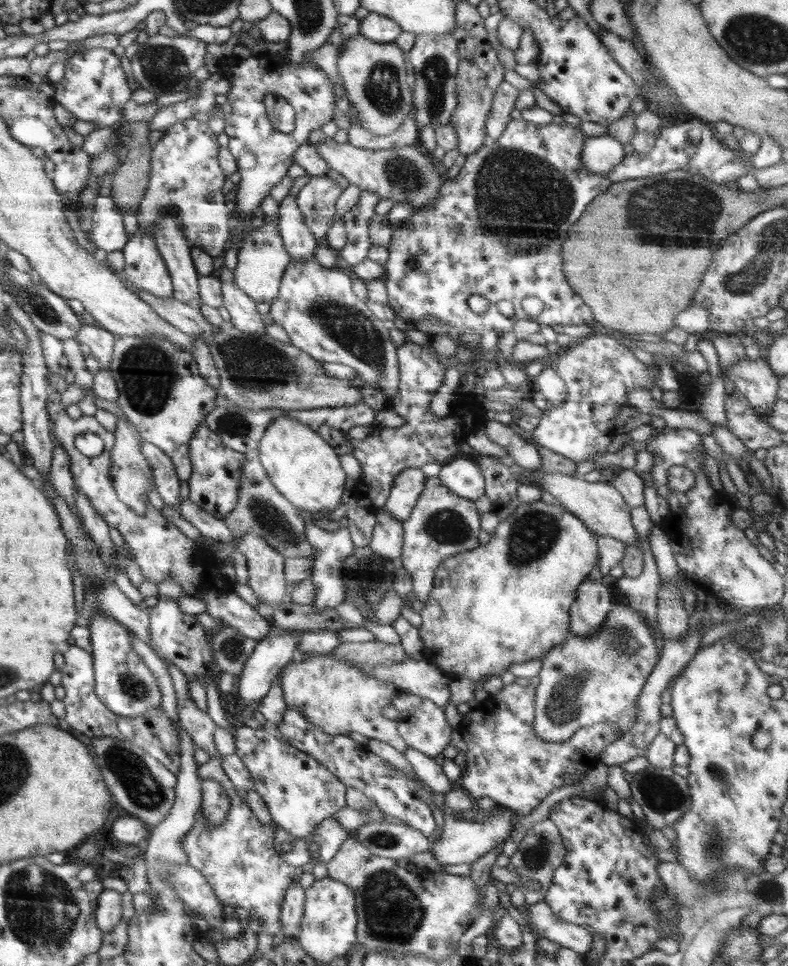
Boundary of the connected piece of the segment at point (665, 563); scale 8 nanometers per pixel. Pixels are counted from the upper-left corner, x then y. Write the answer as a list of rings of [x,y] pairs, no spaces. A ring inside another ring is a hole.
[[[656,523],[652,525],[651,532],[649,532],[649,543],[654,555],[654,560],[656,560],[661,582],[670,583],[670,579],[674,581],[674,579],[678,577],[680,568],[674,560],[674,553],[672,553],[668,536],[664,534],[662,528]]]

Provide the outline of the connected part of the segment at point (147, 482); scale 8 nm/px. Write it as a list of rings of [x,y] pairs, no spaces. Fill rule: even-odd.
[[[117,417],[117,419],[116,431],[114,432],[117,444],[113,446],[114,466],[109,470],[109,480],[114,484],[114,490],[117,491],[118,498],[125,502],[126,506],[130,506],[130,510],[138,515],[147,514],[150,504],[146,502],[146,500],[149,500],[146,494],[150,490],[154,490],[155,482],[150,463],[146,461],[146,457],[142,455],[142,449],[140,449],[144,440],[132,421],[122,417]]]

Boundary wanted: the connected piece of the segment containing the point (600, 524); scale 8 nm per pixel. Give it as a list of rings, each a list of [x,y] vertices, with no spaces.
[[[543,474],[539,482],[536,482],[536,485],[550,492],[566,512],[578,516],[588,526],[590,532],[600,536],[611,536],[622,544],[630,543],[642,550],[636,530],[632,526],[630,508],[613,485],[604,482],[587,482],[583,477],[568,474]]]

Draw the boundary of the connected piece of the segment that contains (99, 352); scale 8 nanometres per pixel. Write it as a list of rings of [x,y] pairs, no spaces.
[[[82,321],[78,333],[73,340],[80,345],[88,345],[92,355],[98,359],[100,368],[110,368],[112,349],[116,336],[99,326],[88,326]]]

